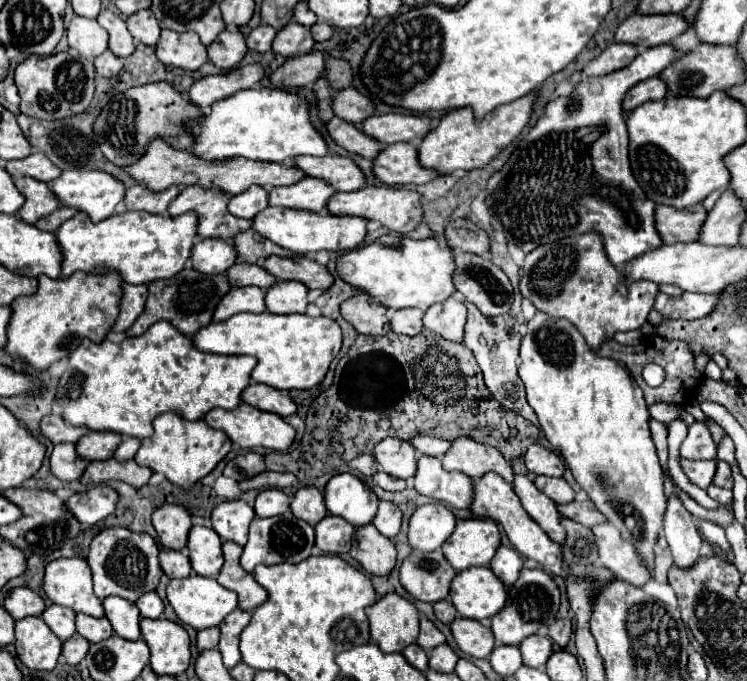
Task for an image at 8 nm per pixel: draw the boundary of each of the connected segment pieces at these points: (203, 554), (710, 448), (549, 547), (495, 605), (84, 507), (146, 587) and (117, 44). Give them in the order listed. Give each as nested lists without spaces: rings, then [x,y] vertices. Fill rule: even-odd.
[[[192,526],[188,536],[188,556],[196,574],[206,578],[216,578],[224,558],[220,550],[222,542],[212,528]]]
[[[694,422],[688,426],[688,436],[680,446],[680,456],[690,460],[714,460],[716,458],[716,444],[710,436],[710,430],[702,422]]]
[[[488,472],[486,476],[482,476],[482,480],[478,480],[474,484],[474,500],[470,504],[470,512],[474,516],[480,518],[490,518],[494,522],[500,522],[506,536],[510,538],[512,546],[526,558],[532,558],[536,562],[540,562],[548,574],[560,574],[562,568],[562,548],[558,544],[554,544],[546,532],[542,532],[542,528],[526,514],[526,510],[522,508],[518,496],[514,494],[512,486],[508,482],[504,482],[498,474]]]
[[[486,566],[468,568],[452,580],[450,600],[462,618],[492,618],[506,604],[506,586]]]
[[[94,486],[86,492],[72,494],[64,508],[84,526],[94,526],[96,522],[108,518],[116,510],[118,494],[108,486]]]
[[[122,526],[104,528],[100,534],[94,536],[88,554],[88,564],[94,574],[96,596],[100,600],[104,600],[106,596],[122,596],[130,602],[136,602],[142,594],[154,592],[162,576],[158,552],[158,544],[150,534],[132,532]]]
[[[102,10],[98,14],[98,24],[104,26],[110,34],[110,42],[108,42],[108,48],[118,56],[118,58],[128,58],[132,52],[134,52],[134,42],[132,42],[132,36],[126,28],[126,22],[110,12],[110,10]]]

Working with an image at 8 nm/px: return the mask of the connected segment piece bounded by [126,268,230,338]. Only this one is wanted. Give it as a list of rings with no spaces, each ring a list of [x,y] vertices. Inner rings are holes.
[[[184,268],[172,278],[166,280],[154,280],[148,284],[148,300],[144,312],[138,316],[138,320],[132,324],[130,330],[126,330],[126,336],[140,336],[146,328],[150,328],[154,322],[166,320],[176,330],[180,330],[184,336],[194,336],[200,328],[208,326],[212,322],[212,314],[222,300],[222,296],[230,290],[230,284],[224,274],[200,274],[194,268]]]

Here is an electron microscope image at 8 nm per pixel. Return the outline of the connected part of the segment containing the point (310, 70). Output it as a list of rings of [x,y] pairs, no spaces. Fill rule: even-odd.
[[[308,52],[296,58],[288,58],[270,76],[276,88],[304,88],[312,86],[324,72],[324,54]]]

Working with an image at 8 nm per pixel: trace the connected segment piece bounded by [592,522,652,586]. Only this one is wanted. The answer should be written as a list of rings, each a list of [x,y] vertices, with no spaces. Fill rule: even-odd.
[[[606,522],[606,524],[596,524],[592,532],[598,544],[602,566],[612,570],[616,578],[630,582],[634,586],[644,586],[652,578],[652,572],[638,558],[636,548],[626,544],[626,540],[622,540],[618,528]]]

